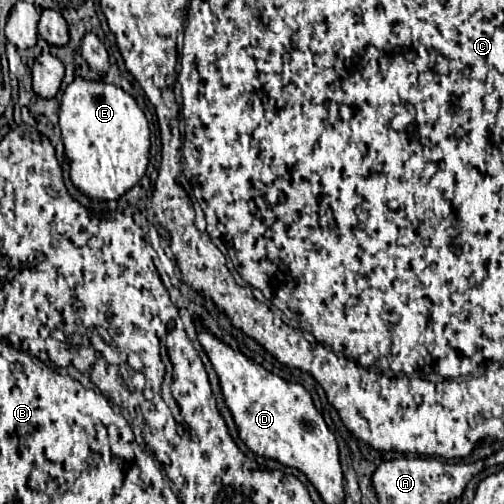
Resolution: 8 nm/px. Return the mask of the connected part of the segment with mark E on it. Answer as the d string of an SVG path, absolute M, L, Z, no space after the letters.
M77 77L63 93L59 127L71 167L71 181L91 201L119 199L145 175L149 163L149 125L135 99L123 89Z

